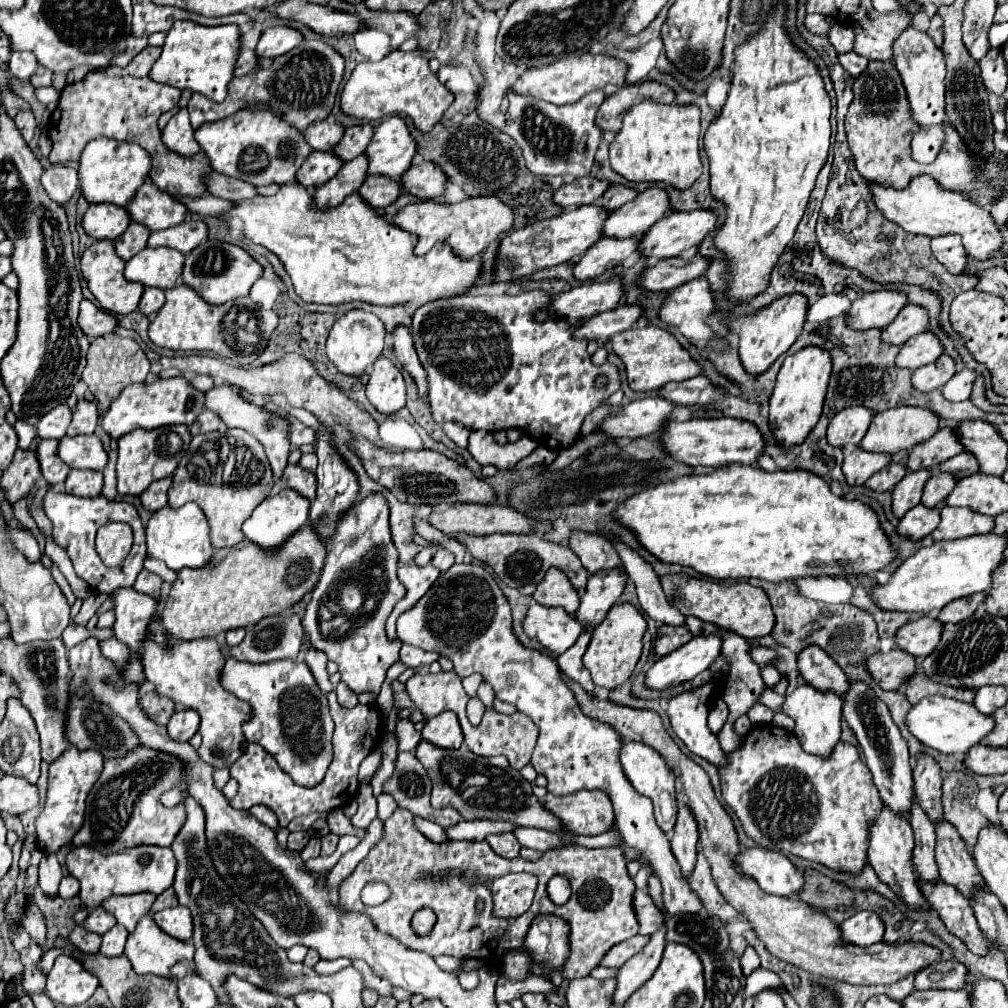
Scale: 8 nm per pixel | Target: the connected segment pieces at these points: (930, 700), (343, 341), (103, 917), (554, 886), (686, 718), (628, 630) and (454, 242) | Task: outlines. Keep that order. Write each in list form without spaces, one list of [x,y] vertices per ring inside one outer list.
[[[933,695],[911,707],[911,711],[907,713],[907,727],[927,747],[933,747],[941,753],[965,755],[973,745],[981,743],[989,735],[989,731],[995,727],[995,719],[991,715],[979,713],[971,703]]]
[[[351,309],[343,317],[339,317],[327,337],[327,357],[335,363],[335,367],[345,375],[361,375],[365,369],[381,355],[385,347],[385,325],[381,325],[379,317],[373,317],[373,313]]]
[[[97,907],[97,909],[93,909],[93,911],[89,913],[89,917],[85,919],[83,927],[89,929],[89,931],[93,931],[93,933],[103,935],[103,933],[107,933],[115,923],[117,923],[117,921],[115,921],[115,917],[113,917],[111,913],[107,913],[105,909]]]
[[[556,876],[547,884],[547,893],[556,905],[563,905],[569,900],[572,891],[570,883],[565,877]]]
[[[709,681],[701,687],[693,687],[685,693],[679,693],[675,697],[669,699],[667,703],[667,715],[671,721],[671,727],[675,731],[675,735],[687,745],[687,749],[703,759],[707,759],[713,765],[723,765],[725,763],[725,751],[719,747],[717,735],[713,735],[707,727],[707,715],[709,715],[709,707],[713,703],[713,699],[717,697],[717,683]]]
[[[617,603],[613,605],[613,609],[609,609],[607,617],[593,629],[591,643],[583,655],[583,665],[591,671],[591,679],[597,687],[615,689],[631,677],[641,657],[641,647],[643,647],[641,639],[645,631],[647,631],[645,617],[633,605]]]
[[[471,197],[459,203],[433,203],[433,201],[419,201],[413,205],[403,207],[393,223],[405,231],[417,233],[419,243],[415,247],[417,255],[427,253],[437,241],[445,241],[455,249],[457,255],[465,259],[483,257],[485,249],[497,241],[501,235],[509,233],[513,227],[513,209],[505,205],[497,197]]]

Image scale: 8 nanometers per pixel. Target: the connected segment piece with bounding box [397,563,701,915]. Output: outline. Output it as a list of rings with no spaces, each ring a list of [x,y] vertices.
[[[455,563],[441,573],[433,589],[397,619],[397,637],[401,643],[449,657],[459,677],[481,673],[483,679],[491,683],[497,699],[513,703],[521,713],[529,715],[539,729],[531,763],[537,773],[547,777],[549,793],[569,795],[581,789],[605,791],[613,801],[615,825],[625,845],[637,849],[661,879],[665,911],[673,915],[701,911],[701,901],[683,879],[669,839],[655,823],[653,803],[645,795],[639,795],[623,773],[619,761],[623,737],[613,725],[583,715],[571,689],[561,681],[557,663],[547,653],[525,647],[515,637],[511,605],[495,577],[487,573],[483,565]]]

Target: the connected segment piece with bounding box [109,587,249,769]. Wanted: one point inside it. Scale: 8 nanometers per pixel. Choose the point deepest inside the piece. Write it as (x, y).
(186, 671)

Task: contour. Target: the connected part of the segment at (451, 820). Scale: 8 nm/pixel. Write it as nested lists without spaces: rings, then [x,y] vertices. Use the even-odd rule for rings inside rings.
[[[399,753],[395,763],[393,777],[383,787],[385,793],[393,795],[399,807],[409,809],[413,815],[435,821],[441,827],[455,825],[461,815],[455,809],[431,807],[431,781],[423,765],[415,759],[413,753]]]

